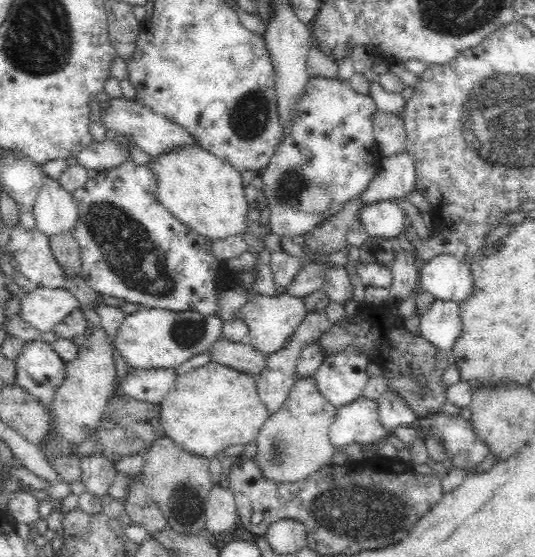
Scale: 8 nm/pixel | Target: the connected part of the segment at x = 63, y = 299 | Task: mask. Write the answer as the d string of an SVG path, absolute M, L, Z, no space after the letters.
M38 286L21 297L20 315L41 333L53 331L72 312L81 301L65 288Z

